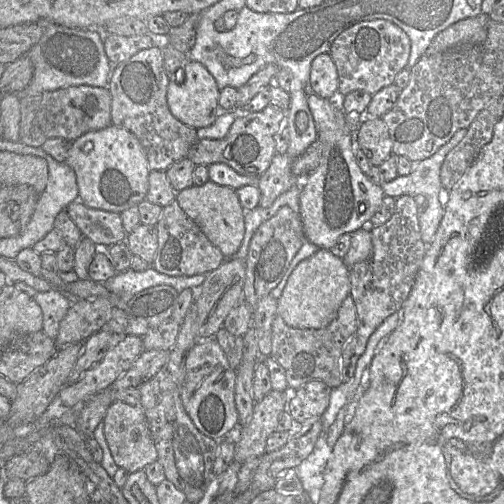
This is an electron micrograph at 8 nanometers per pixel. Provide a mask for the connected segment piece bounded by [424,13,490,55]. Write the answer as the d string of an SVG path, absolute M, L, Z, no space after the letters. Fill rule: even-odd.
M480 13L471 18L460 20L438 33L424 55L434 55L461 45L475 45L487 38L488 15Z

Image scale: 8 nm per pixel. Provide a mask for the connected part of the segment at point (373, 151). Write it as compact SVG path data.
M365 113L357 141L372 166L380 166L392 155L392 141L383 118L369 118Z

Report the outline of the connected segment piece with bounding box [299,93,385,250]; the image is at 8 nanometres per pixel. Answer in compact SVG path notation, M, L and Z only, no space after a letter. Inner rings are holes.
M315 93L307 97L307 103L316 124L317 138L322 143L322 156L317 168L304 180L304 187L299 199L299 212L307 240L320 249L329 250L343 234L353 233L360 228L369 227L370 219L380 207L385 193L381 185L373 184L357 164L352 147L354 133L346 121L344 109L337 107L329 99L321 98ZM362 202L367 205L364 213L359 212L359 206Z

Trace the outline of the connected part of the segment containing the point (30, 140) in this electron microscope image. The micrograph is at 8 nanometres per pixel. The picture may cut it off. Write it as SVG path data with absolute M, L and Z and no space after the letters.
M77 85L19 98L20 124L18 141L41 147L52 138L74 141L89 131L108 127L111 121L111 94L107 87Z

